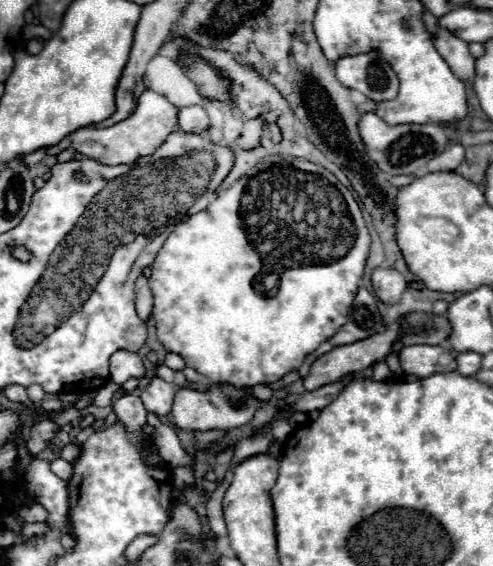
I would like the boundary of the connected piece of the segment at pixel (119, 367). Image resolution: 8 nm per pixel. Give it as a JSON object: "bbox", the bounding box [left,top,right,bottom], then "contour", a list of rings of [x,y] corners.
{"bbox":[109,350,145,384],"contour":[[[119,350],[111,356],[111,376],[109,376],[115,384],[125,384],[129,378],[145,378],[145,366],[139,358],[139,354],[127,352],[127,350]]]}

